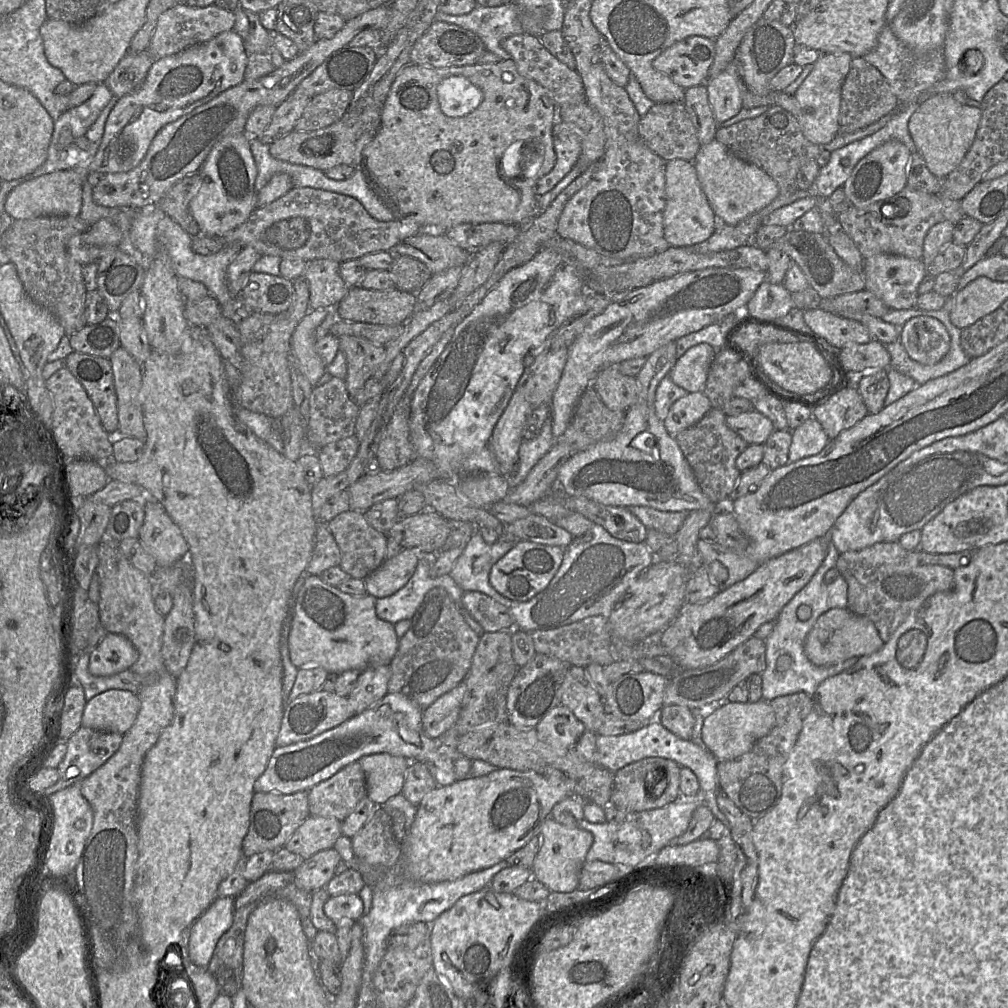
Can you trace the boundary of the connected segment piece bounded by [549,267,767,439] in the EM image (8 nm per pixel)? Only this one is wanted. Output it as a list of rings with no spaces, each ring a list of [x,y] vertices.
[[[709,267],[654,281],[632,290],[621,301],[612,302],[590,321],[569,350],[562,376],[549,404],[552,409],[552,433],[555,439],[564,435],[579,399],[603,368],[618,365],[633,358],[648,357],[661,346],[742,310],[766,278],[766,272],[752,268]]]

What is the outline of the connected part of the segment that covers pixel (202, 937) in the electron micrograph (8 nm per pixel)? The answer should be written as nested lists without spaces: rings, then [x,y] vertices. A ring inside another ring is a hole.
[[[217,897],[190,928],[189,956],[196,966],[209,965],[218,940],[232,926],[234,900],[232,897]]]

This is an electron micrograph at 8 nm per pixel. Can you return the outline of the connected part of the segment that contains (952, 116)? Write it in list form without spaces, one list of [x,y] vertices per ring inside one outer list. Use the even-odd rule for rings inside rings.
[[[937,93],[922,102],[909,120],[908,128],[928,169],[946,178],[963,160],[974,142],[981,120],[981,110],[958,102],[953,93]]]

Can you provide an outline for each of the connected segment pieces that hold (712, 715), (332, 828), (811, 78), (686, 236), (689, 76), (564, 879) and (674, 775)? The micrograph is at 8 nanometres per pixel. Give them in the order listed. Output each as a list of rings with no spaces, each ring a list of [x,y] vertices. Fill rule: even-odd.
[[[761,699],[755,703],[723,701],[707,709],[701,738],[718,761],[736,759],[749,752],[755,742],[770,733],[775,725],[775,713],[769,702]]]
[[[309,816],[293,833],[284,848],[308,859],[314,854],[334,847],[342,836],[342,823],[334,818]]]
[[[846,52],[823,54],[814,63],[812,72],[794,94],[800,108],[798,122],[803,134],[816,145],[823,146],[830,143],[839,132],[841,90],[852,59],[853,56]]]
[[[675,158],[666,161],[666,205],[664,236],[670,246],[693,246],[708,239],[717,227],[718,217],[700,185],[693,161]]]
[[[689,36],[666,48],[653,60],[653,66],[687,89],[706,82],[715,54],[714,39]]]
[[[547,817],[540,825],[542,844],[531,867],[536,879],[551,892],[575,891],[579,885],[580,871],[593,843],[593,835],[579,827],[569,828]]]
[[[648,757],[633,762],[614,772],[610,801],[623,813],[658,809],[680,797],[680,766],[662,757]]]

